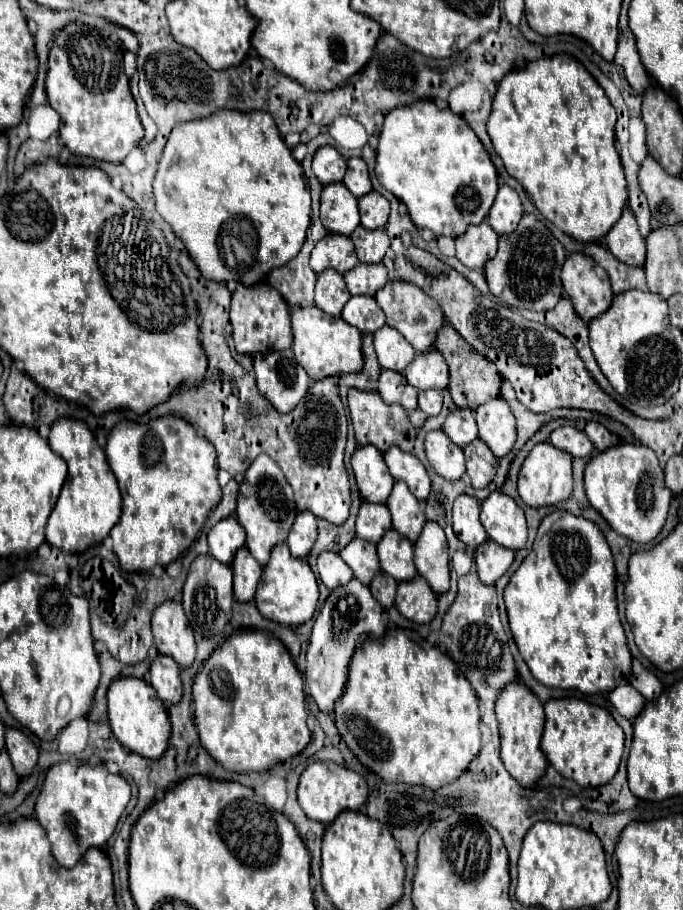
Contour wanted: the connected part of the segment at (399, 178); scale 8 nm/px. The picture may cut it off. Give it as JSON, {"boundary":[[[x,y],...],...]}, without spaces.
{"boundary":[[[420,100],[418,104],[406,108],[394,108],[384,116],[384,126],[378,136],[378,158],[376,158],[376,178],[390,190],[400,202],[406,204],[412,222],[418,228],[426,228],[436,236],[460,236],[470,224],[480,224],[496,198],[498,174],[484,150],[482,142],[462,116],[456,116],[450,108],[438,108],[432,100]]]}

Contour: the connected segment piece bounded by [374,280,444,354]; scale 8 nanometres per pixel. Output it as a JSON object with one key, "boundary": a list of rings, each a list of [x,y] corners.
{"boundary":[[[400,280],[388,282],[382,290],[376,292],[374,298],[386,314],[386,324],[402,332],[404,338],[414,346],[414,350],[418,350],[420,354],[428,354],[434,348],[436,336],[444,326],[444,312],[434,298],[426,296],[426,292],[422,292],[418,286]]]}

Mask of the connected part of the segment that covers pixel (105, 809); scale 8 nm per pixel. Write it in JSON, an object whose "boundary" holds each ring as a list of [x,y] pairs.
{"boundary":[[[54,764],[46,772],[46,780],[38,796],[36,818],[50,836],[56,862],[62,868],[74,868],[88,848],[104,846],[112,836],[128,800],[130,784],[120,774],[110,774],[104,764]]]}

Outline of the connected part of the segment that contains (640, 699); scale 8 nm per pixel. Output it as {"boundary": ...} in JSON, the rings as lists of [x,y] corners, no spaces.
{"boundary":[[[622,684],[622,686],[614,688],[614,690],[608,694],[608,700],[610,700],[612,706],[618,710],[618,714],[622,714],[622,716],[628,718],[628,720],[636,718],[636,716],[642,712],[644,704],[646,704],[644,696],[642,696],[634,686],[630,686],[630,684]]]}

